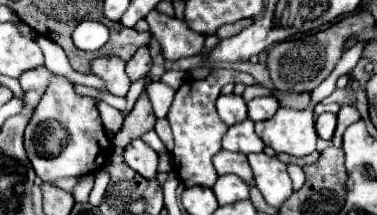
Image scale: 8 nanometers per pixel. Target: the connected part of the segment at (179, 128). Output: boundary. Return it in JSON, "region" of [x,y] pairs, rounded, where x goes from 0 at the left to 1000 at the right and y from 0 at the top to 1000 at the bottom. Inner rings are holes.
{"region":[[[565,326],[554,363],[544,372],[501,372],[491,381],[459,465],[459,493],[443,530],[443,558],[454,577],[459,633],[464,633],[464,688],[459,688],[459,753],[475,791],[475,819],[491,865],[549,865],[560,874],[570,837],[581,828],[560,735],[586,698],[586,642],[602,614],[602,577],[581,558],[570,512],[570,465],[586,437],[586,409],[602,381],[618,381],[623,335],[618,326]]]}

